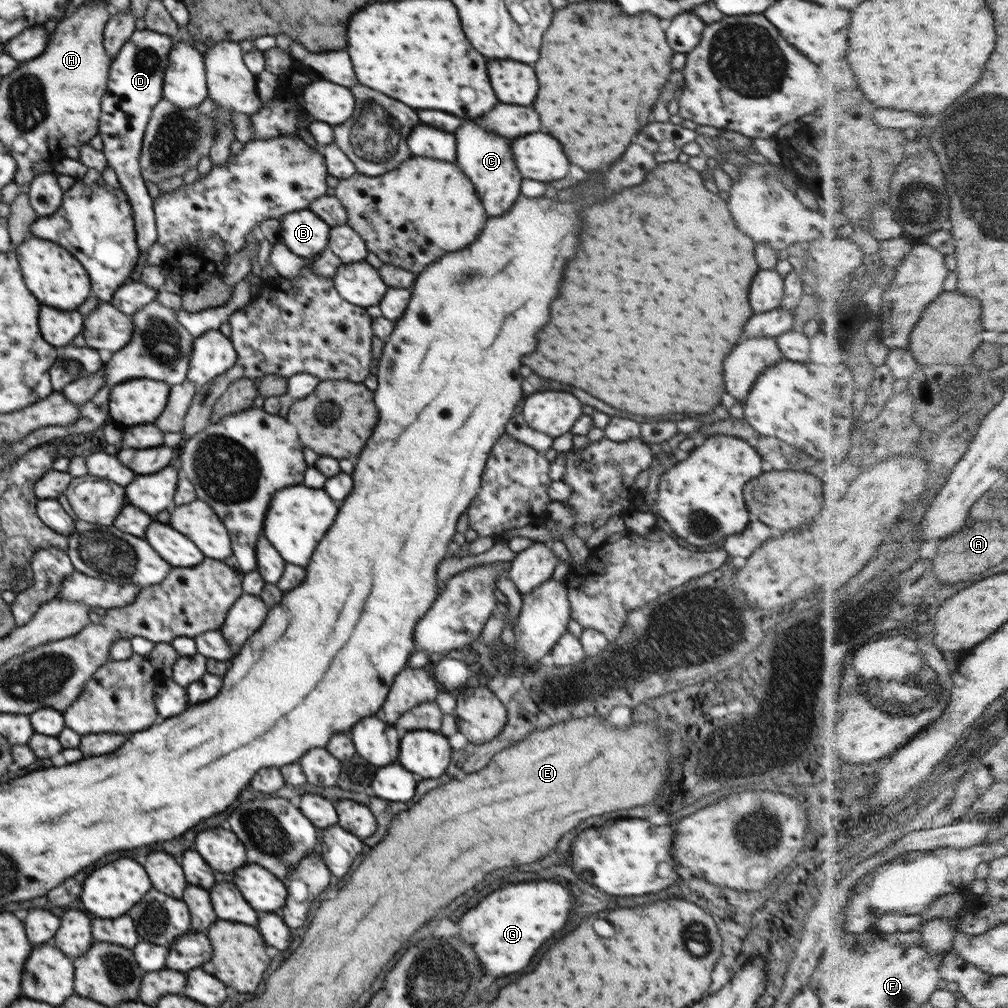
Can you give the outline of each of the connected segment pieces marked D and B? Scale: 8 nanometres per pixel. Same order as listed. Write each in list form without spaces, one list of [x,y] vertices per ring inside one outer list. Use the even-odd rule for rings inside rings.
[[[146,28],[136,29],[126,44],[121,46],[117,58],[111,61],[107,89],[101,98],[97,134],[102,139],[102,151],[107,163],[117,174],[121,189],[131,204],[139,255],[148,254],[152,245],[157,242],[154,200],[142,178],[139,156],[153,107],[163,98],[163,80],[173,42],[174,38],[166,34],[158,34]]]
[[[310,209],[284,214],[279,221],[282,227],[280,241],[296,256],[310,258],[321,254],[328,247],[331,227]]]

